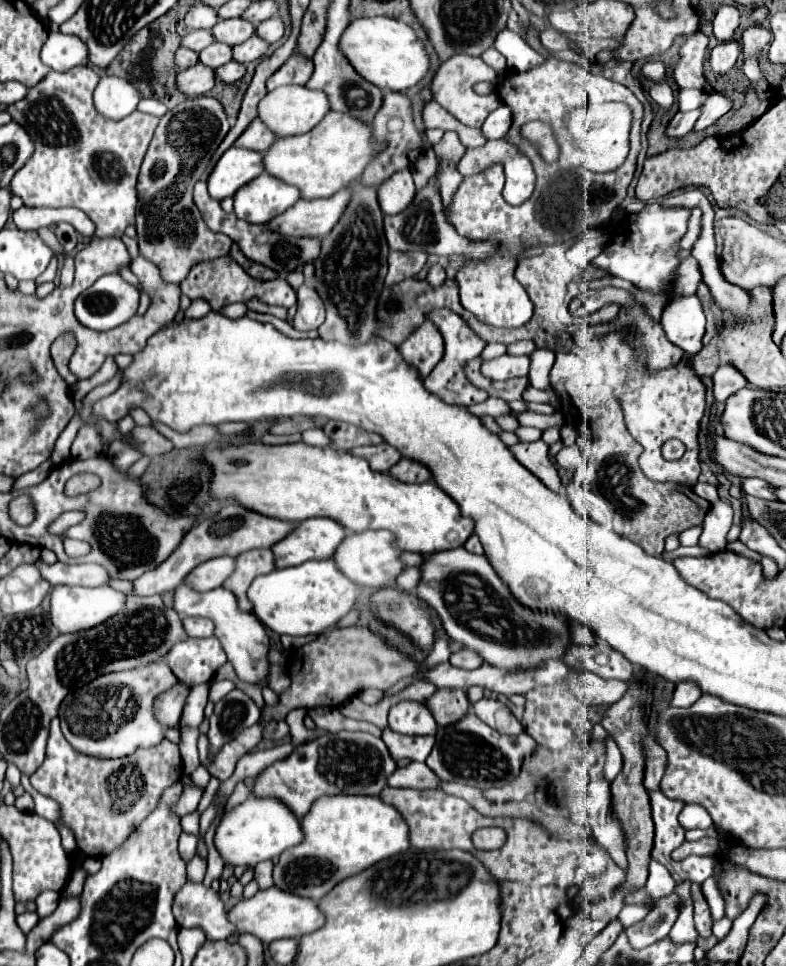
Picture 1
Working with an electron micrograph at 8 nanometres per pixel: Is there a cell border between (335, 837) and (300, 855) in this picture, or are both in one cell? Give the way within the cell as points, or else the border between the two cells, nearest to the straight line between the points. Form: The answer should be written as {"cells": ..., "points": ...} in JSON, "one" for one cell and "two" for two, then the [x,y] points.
{"cells":"one","points":[[318,853]]}

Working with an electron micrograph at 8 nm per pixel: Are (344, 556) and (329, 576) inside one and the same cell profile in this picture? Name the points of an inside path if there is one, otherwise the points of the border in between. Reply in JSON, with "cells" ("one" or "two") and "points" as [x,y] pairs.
{"cells":"two","points":[[331,559],[335,562],[335,567],[344,576],[347,576],[347,579],[352,580],[354,584],[361,586],[365,591]]}

